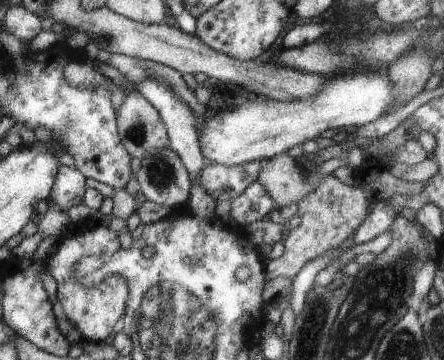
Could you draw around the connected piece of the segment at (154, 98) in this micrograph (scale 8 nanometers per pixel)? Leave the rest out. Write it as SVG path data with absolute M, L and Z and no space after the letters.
M145 79L136 84L136 90L143 95L143 98L153 105L153 108L157 110L169 139L169 147L173 152L179 155L180 161L183 163L185 170L188 172L188 177L191 181L199 179L200 171L206 165L206 160L200 153L200 146L198 142L198 134L196 132L196 117L194 112L184 103L183 100L179 100L175 93L167 86L154 79Z

